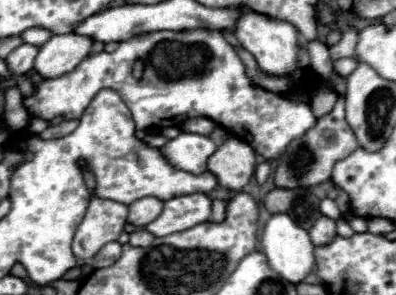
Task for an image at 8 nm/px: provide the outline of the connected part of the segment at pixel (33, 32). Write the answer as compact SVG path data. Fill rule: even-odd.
M28 28L28 30L22 34L24 42L36 44L36 46L42 46L50 36L52 36L52 32L50 32L50 30L44 30L44 28Z

